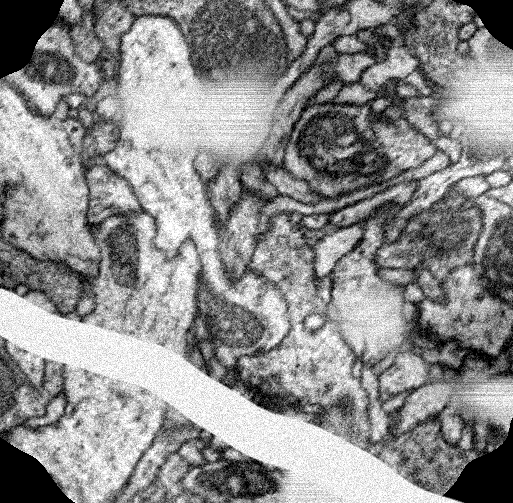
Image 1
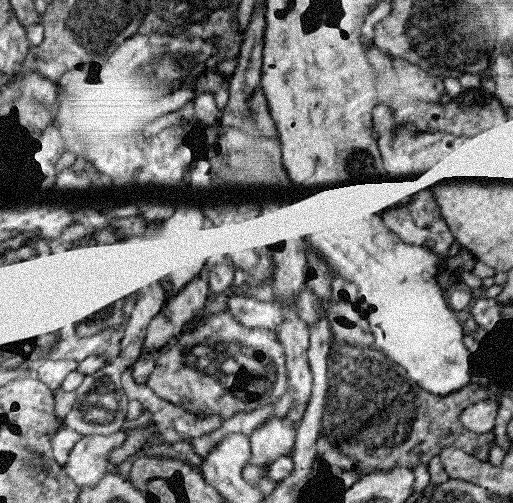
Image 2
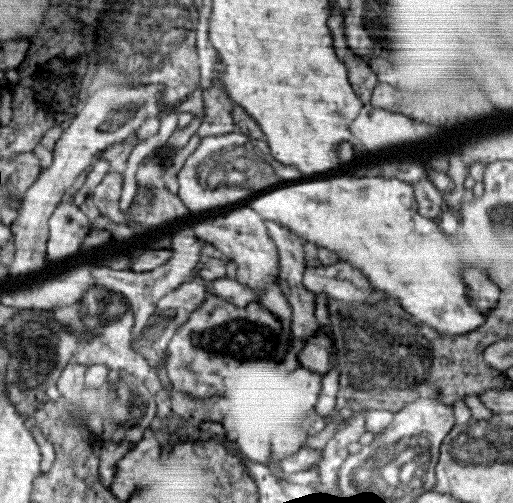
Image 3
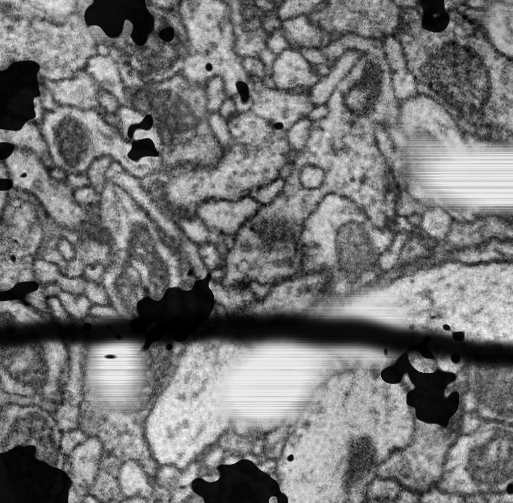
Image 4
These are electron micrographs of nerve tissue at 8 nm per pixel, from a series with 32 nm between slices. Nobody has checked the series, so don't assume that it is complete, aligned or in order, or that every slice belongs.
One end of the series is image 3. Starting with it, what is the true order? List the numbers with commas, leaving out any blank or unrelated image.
3, 2, 1, 4

